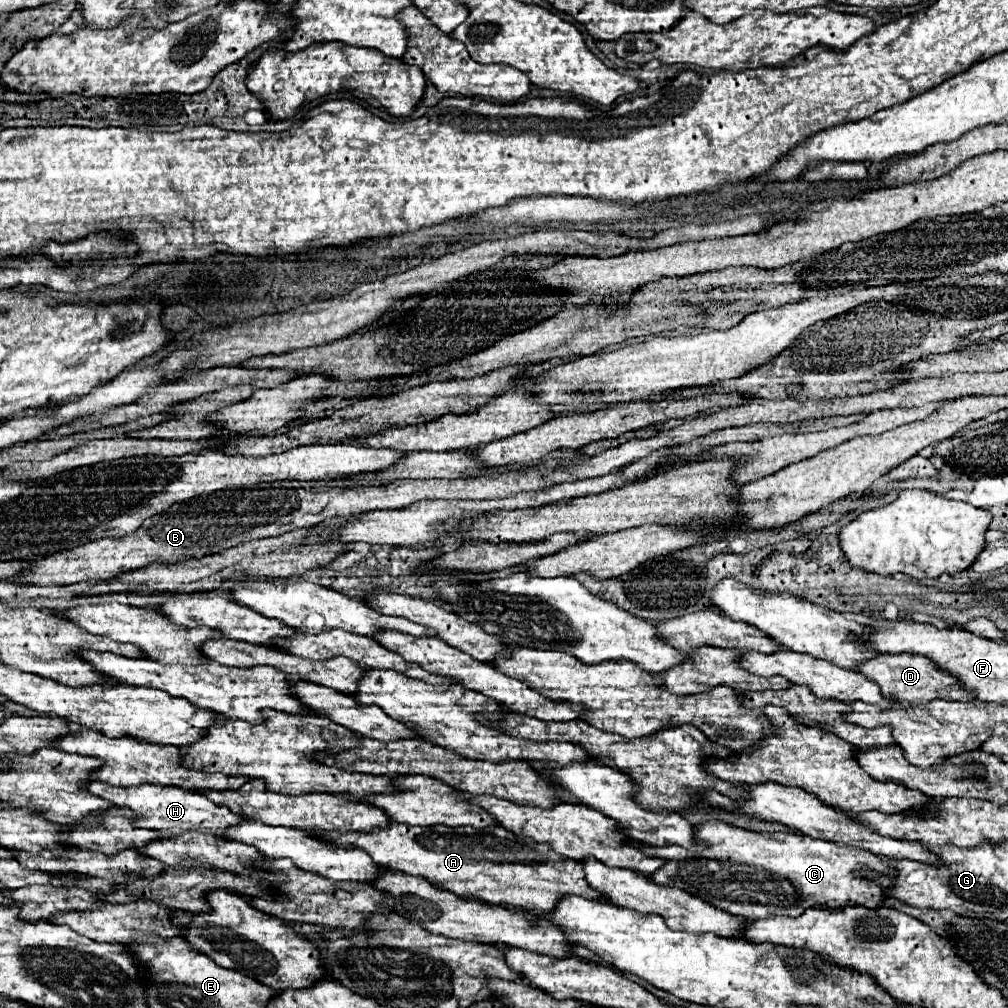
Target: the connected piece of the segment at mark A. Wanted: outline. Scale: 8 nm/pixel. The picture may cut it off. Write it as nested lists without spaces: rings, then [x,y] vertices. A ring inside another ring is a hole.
[[[392,824],[388,830],[374,830],[374,834],[320,834],[334,844],[352,844],[364,848],[376,864],[388,870],[398,870],[412,876],[428,878],[434,884],[446,886],[450,892],[484,902],[506,904],[524,910],[552,912],[566,896],[582,896],[586,900],[608,900],[598,890],[590,888],[584,878],[582,864],[556,854],[550,844],[538,844],[532,838],[512,834],[502,826],[476,830],[472,826],[406,826]]]

